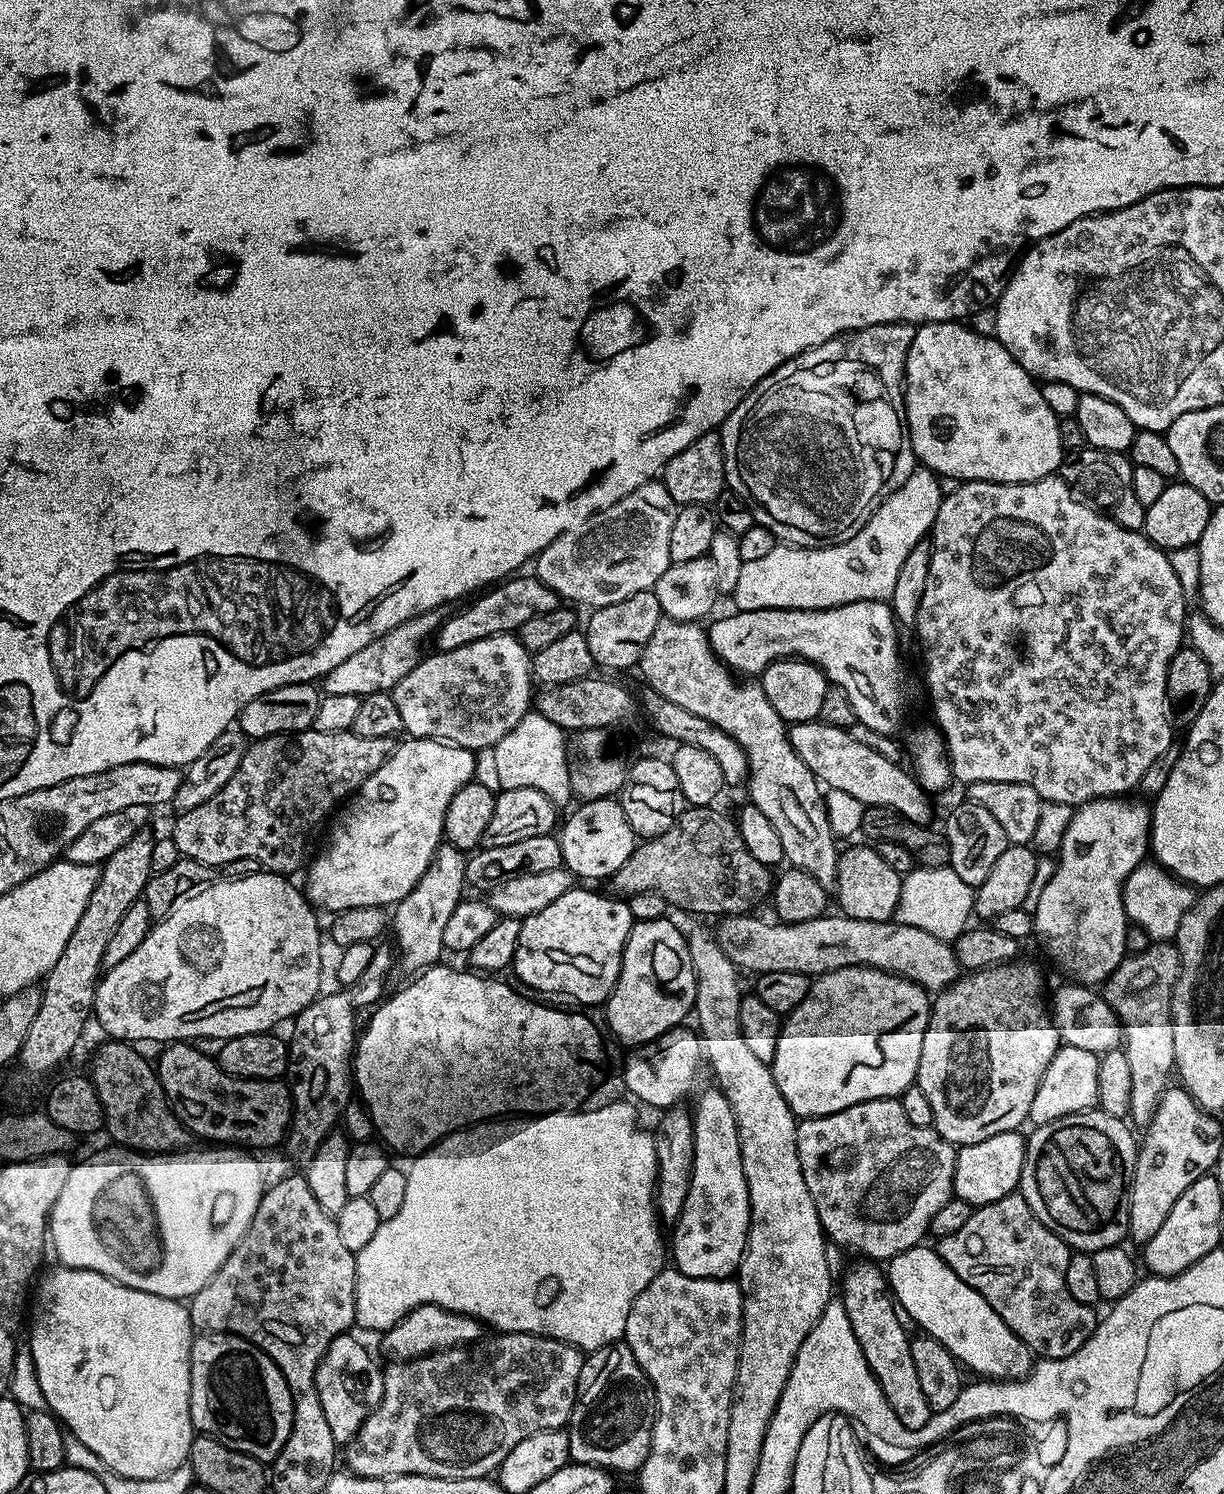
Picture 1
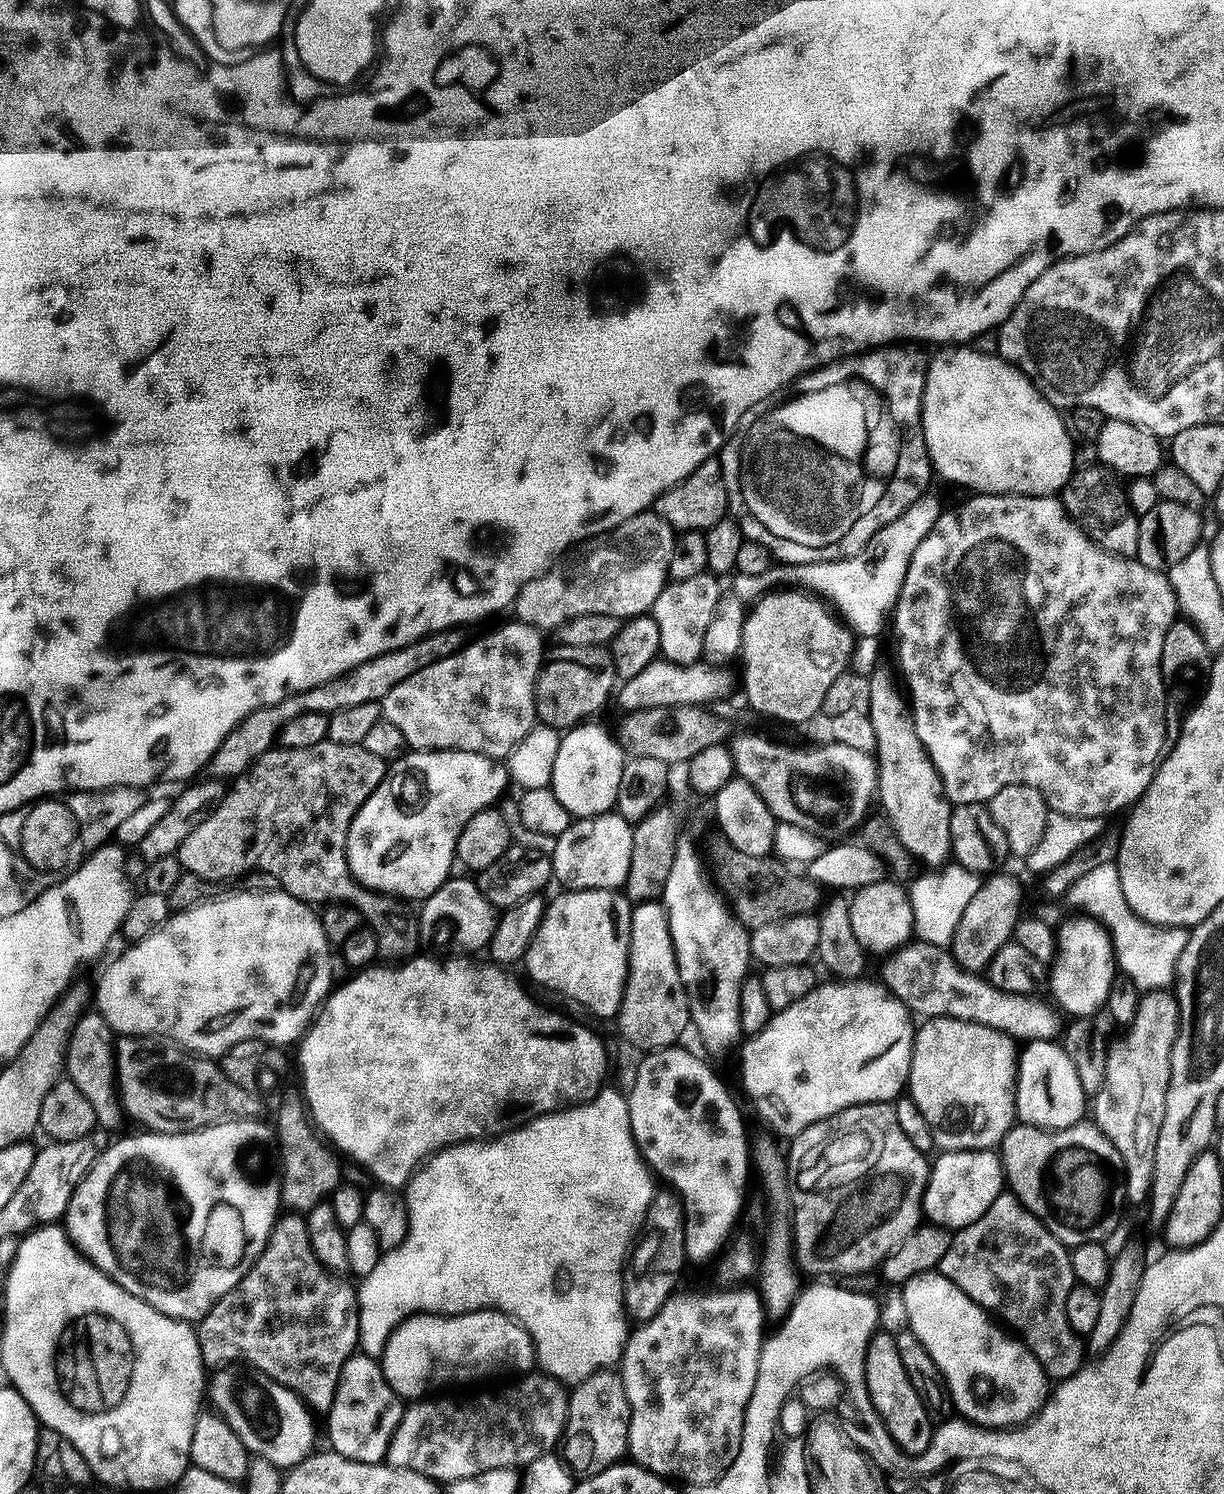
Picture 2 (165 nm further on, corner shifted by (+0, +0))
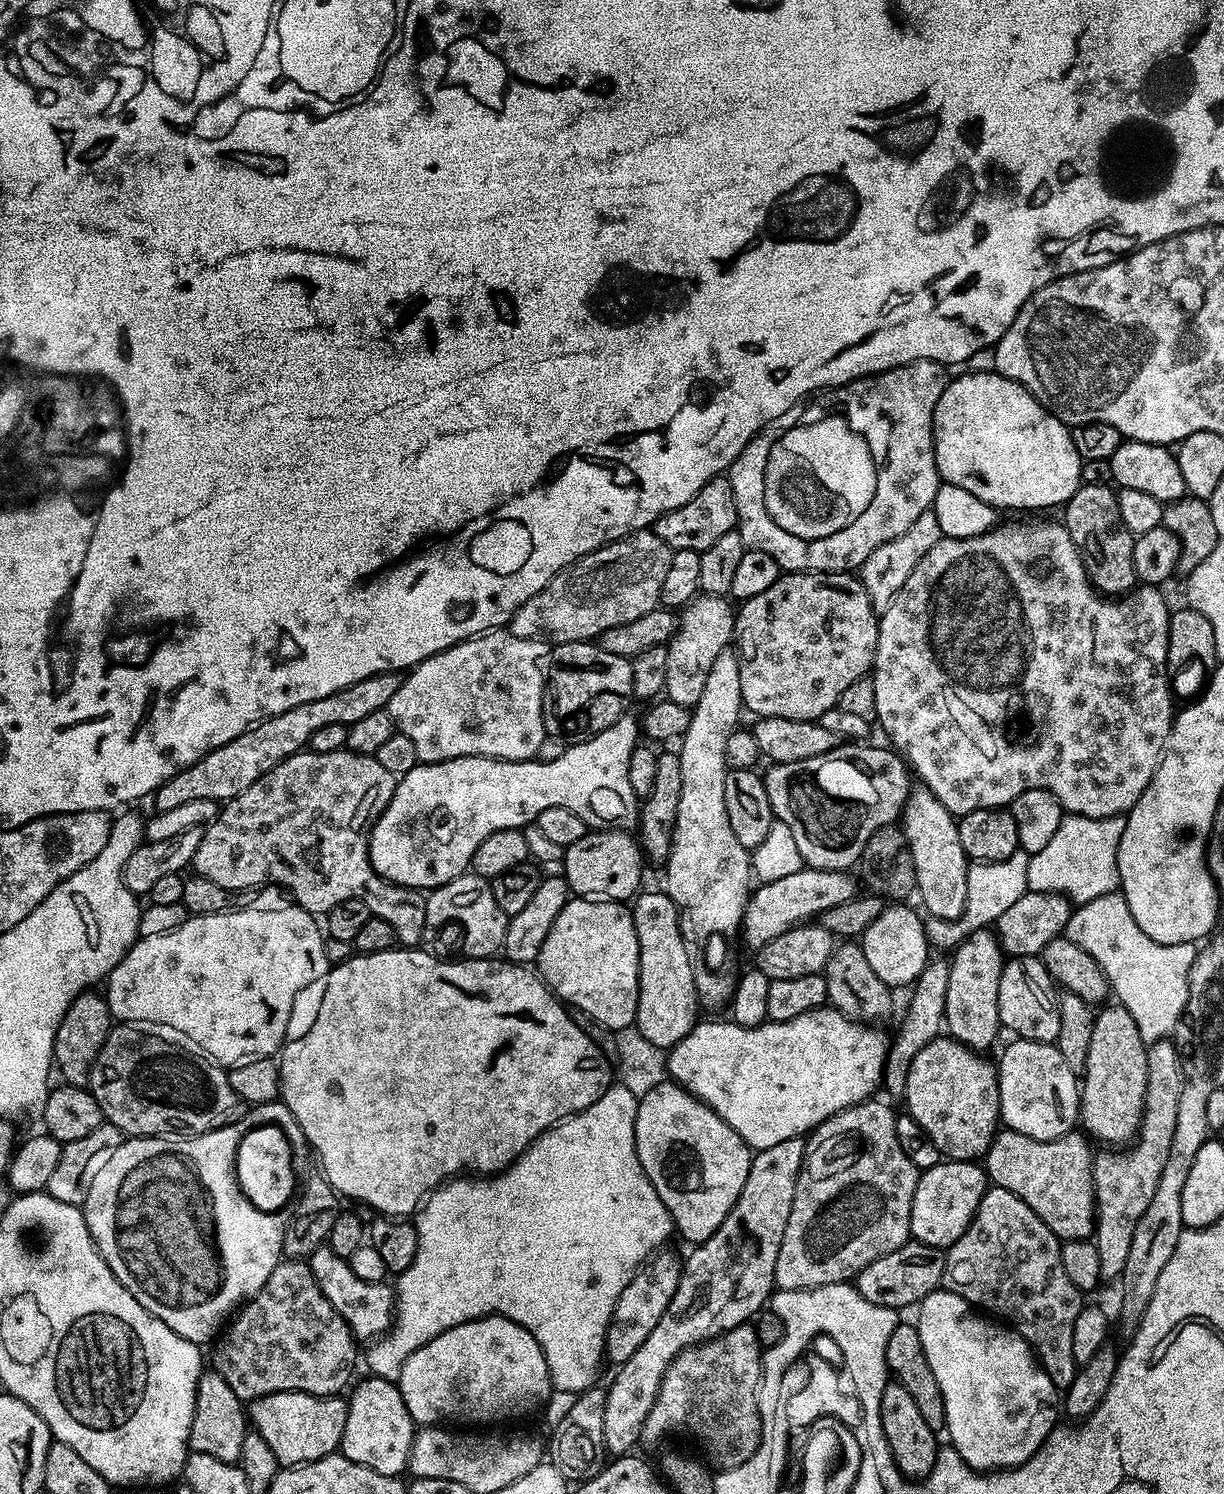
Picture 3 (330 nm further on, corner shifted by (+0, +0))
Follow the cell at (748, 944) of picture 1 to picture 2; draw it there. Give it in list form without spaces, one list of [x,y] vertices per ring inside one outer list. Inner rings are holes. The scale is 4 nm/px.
[[[917,939],[901,944],[887,959],[882,977],[884,987],[917,1017],[954,1016],[959,1020],[978,1022],[1005,1032],[1017,1042],[1055,1041],[1061,1035],[1061,1013],[1048,1000],[1049,1005],[1036,994],[995,988],[983,975],[962,967],[947,947]]]

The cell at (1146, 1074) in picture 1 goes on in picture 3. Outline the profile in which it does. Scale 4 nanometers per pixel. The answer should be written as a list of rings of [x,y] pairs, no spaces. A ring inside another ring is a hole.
[[[1171,1039],[1157,1040],[1148,1045],[1146,1058],[1146,1102],[1140,1130],[1125,1156],[1095,1157],[1092,1165],[1092,1181],[1096,1191],[1096,1231],[1094,1243],[1098,1258],[1102,1261],[1102,1277],[1115,1281],[1124,1275],[1126,1258],[1130,1258],[1130,1238],[1134,1238],[1134,1226],[1138,1218],[1146,1214],[1154,1190],[1158,1190],[1158,1178],[1170,1158],[1170,1141],[1174,1138],[1174,1125],[1178,1122],[1178,1094],[1182,1094],[1182,1070],[1180,1053]]]

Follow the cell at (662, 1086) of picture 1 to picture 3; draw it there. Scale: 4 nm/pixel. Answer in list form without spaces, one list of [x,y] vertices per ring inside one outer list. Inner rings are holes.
[[[675,1082],[660,1083],[638,1100],[636,1153],[642,1162],[642,1170],[646,1170],[654,1190],[658,1190],[658,1198],[662,1198],[672,1215],[675,1231],[681,1232],[692,1246],[710,1239],[718,1226],[726,1222],[726,1214],[730,1214],[734,1202],[738,1202],[738,1194],[742,1194],[742,1186],[746,1186],[746,1174],[750,1174],[754,1155],[748,1143],[710,1105],[691,1096]]]

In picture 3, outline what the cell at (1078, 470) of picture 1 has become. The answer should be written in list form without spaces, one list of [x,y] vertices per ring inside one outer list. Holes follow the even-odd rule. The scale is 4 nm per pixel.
[[[1080,485],[1080,489],[1063,505],[1062,523],[1084,560],[1088,580],[1097,592],[1108,598],[1119,598],[1137,587],[1134,570],[1134,537],[1121,526],[1118,498],[1109,486]]]

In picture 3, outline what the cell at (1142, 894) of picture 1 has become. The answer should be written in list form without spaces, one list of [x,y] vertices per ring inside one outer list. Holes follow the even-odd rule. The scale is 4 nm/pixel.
[[[1119,891],[1104,894],[1102,898],[1079,905],[1071,913],[1063,935],[1067,936],[1070,942],[1082,946],[1082,950],[1086,950],[1086,954],[1090,954],[1094,962],[1098,962],[1102,974],[1108,980],[1111,995],[1127,1010],[1130,1018],[1134,1018],[1138,1034],[1142,1034],[1145,1044],[1167,1040],[1175,1033],[1176,1023],[1183,1016],[1188,1001],[1188,975],[1198,951],[1196,944],[1163,944],[1154,942],[1154,938],[1146,938],[1146,934],[1138,930],[1138,922],[1134,922],[1134,914],[1130,914],[1130,906]]]

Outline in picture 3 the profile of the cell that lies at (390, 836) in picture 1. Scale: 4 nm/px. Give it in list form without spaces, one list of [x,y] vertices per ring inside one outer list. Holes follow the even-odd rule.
[[[625,714],[616,719],[616,723],[610,725],[606,730],[588,737],[586,740],[572,742],[567,745],[562,754],[562,758],[553,760],[541,760],[533,758],[531,760],[490,760],[487,756],[459,756],[453,760],[443,760],[440,764],[417,764],[414,770],[410,770],[405,776],[399,777],[396,782],[396,789],[392,795],[392,800],[386,806],[386,810],[376,819],[376,825],[368,837],[368,857],[374,866],[374,870],[382,878],[386,878],[392,884],[400,884],[403,888],[415,888],[417,890],[431,890],[441,888],[446,882],[454,878],[465,875],[469,871],[474,850],[490,838],[492,832],[506,830],[507,828],[527,829],[550,806],[566,806],[566,810],[574,810],[582,822],[588,824],[592,830],[632,830],[638,824],[638,798],[630,786],[630,754],[638,747],[638,740],[642,732],[642,724],[639,719],[636,720],[632,714]]]

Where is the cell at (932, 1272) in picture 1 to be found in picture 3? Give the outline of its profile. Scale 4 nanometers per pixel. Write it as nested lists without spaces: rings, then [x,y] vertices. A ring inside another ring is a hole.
[[[932,1292],[920,1301],[918,1311],[920,1317],[915,1317],[914,1323],[922,1338],[926,1362],[930,1362],[930,1370],[934,1370],[934,1378],[942,1390],[946,1406],[946,1436],[952,1439],[949,1440],[951,1447],[981,1474],[1018,1468],[1026,1463],[1058,1424],[1058,1390],[1044,1373],[1032,1347],[1011,1327],[985,1318],[956,1292]]]

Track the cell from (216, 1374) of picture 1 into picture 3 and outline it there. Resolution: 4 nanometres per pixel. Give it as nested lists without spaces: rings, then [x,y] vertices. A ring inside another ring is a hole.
[[[275,1392],[258,1396],[246,1408],[251,1427],[266,1438],[270,1450],[274,1450],[274,1458],[278,1458],[282,1466],[299,1466],[333,1455],[339,1449],[347,1414],[347,1399],[339,1395],[311,1396],[305,1392]]]

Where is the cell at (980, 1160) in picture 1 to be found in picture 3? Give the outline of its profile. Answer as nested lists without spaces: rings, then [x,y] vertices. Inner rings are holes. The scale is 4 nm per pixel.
[[[949,1160],[925,1168],[914,1190],[910,1214],[911,1239],[917,1244],[934,1246],[941,1250],[951,1248],[970,1226],[986,1191],[986,1172],[971,1160]]]

